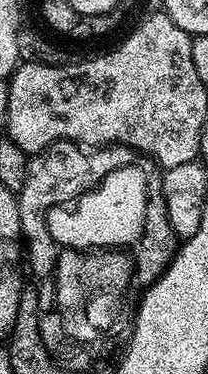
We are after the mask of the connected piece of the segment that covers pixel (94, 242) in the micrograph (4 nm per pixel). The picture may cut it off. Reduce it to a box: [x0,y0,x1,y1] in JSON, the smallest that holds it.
[46,165,148,250]

